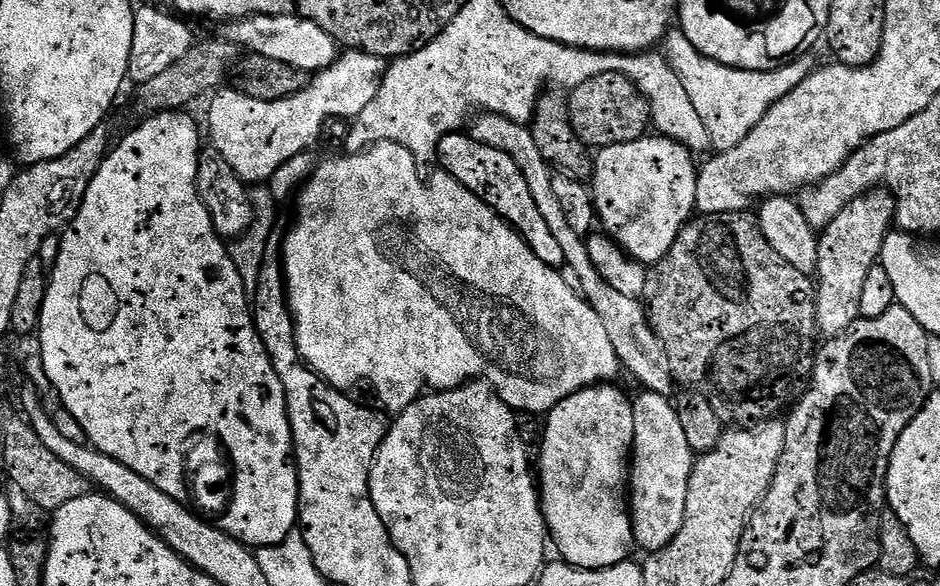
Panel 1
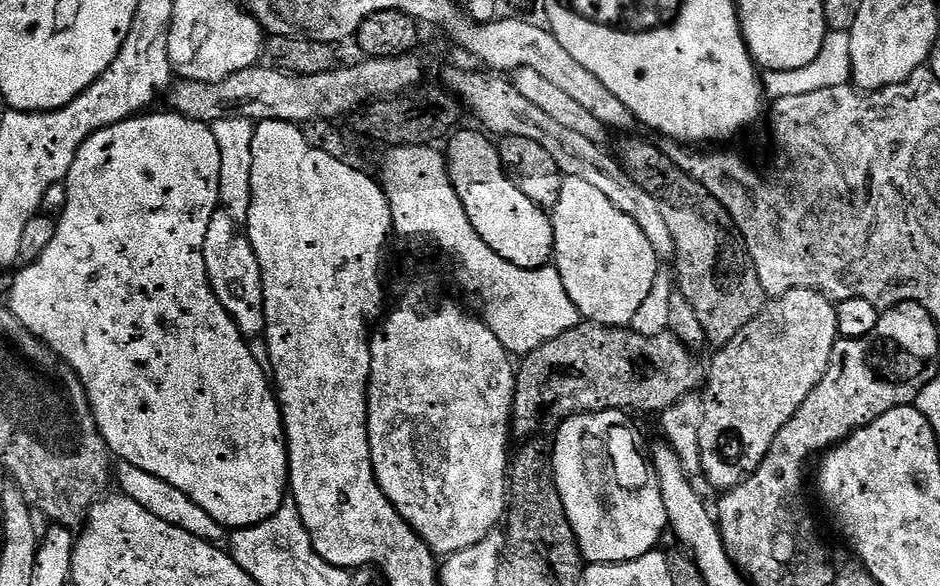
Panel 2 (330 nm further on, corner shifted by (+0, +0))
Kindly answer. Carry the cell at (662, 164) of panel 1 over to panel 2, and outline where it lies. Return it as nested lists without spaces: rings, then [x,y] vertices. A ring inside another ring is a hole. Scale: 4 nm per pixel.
[[[564,177],[562,194],[558,194],[556,207],[551,209],[552,229],[554,230],[554,267],[560,271],[562,286],[570,294],[570,302],[580,312],[585,321],[604,324],[607,328],[623,328],[631,325],[634,314],[638,314],[646,294],[654,286],[656,273],[661,271],[662,261],[656,255],[654,246],[646,242],[646,234],[638,228],[638,222],[624,214],[602,194],[582,178]]]

